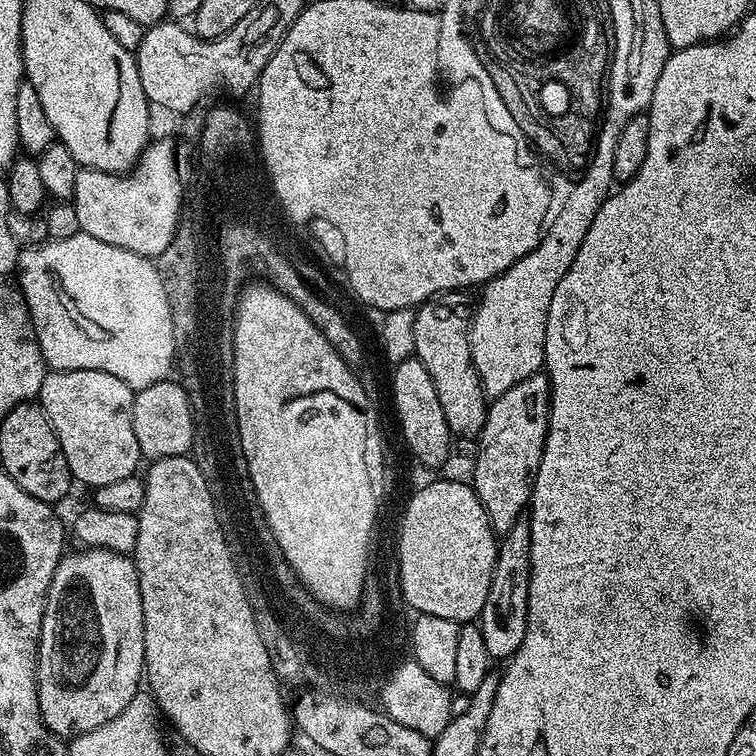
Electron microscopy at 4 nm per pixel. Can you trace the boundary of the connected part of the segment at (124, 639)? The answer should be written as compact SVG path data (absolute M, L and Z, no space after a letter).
M84 548L71 556L61 556L58 566L52 575L50 590L44 600L44 617L40 631L40 646L37 652L36 684L39 686L39 710L44 724L61 738L74 738L83 732L89 732L116 718L139 693L144 669L144 627L142 626L142 598L140 583L136 573L136 561L131 555L122 552L111 552L109 548Z

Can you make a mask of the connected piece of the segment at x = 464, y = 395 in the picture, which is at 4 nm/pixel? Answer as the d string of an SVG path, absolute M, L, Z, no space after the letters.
M433 298L425 300L423 304L415 309L414 318L414 353L415 359L426 366L426 374L430 374L430 379L434 382L434 390L438 390L438 402L442 402L442 414L446 414L448 429L457 437L472 436L479 437L484 428L484 423L488 417L489 401L484 394L484 387L480 385L480 379L474 366L472 357L472 347L468 341L470 335L470 320L456 304L451 304L448 298Z

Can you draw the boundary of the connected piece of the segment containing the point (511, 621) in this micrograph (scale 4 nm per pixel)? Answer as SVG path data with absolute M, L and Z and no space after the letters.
M521 520L503 535L497 545L490 592L478 617L483 638L486 639L486 650L493 661L507 661L525 640L531 573L529 524L528 521Z

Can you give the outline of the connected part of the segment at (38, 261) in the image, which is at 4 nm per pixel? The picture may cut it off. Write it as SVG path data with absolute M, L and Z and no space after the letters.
M77 231L76 236L68 236L65 240L54 240L48 238L43 243L37 243L32 248L28 248L19 253L18 256L18 287L24 296L24 301L28 307L28 313L32 319L32 325L36 331L36 341L42 350L42 358L49 369L57 372L66 370L102 370L102 374L114 374L114 378L122 378L126 386L134 390L154 386L154 382L162 382L169 379L174 368L174 361L177 359L177 346L175 342L174 330L171 326L170 302L167 301L166 292L163 289L163 280L159 276L155 263L147 256L139 256L125 248L110 246L106 242L98 242L90 234Z

